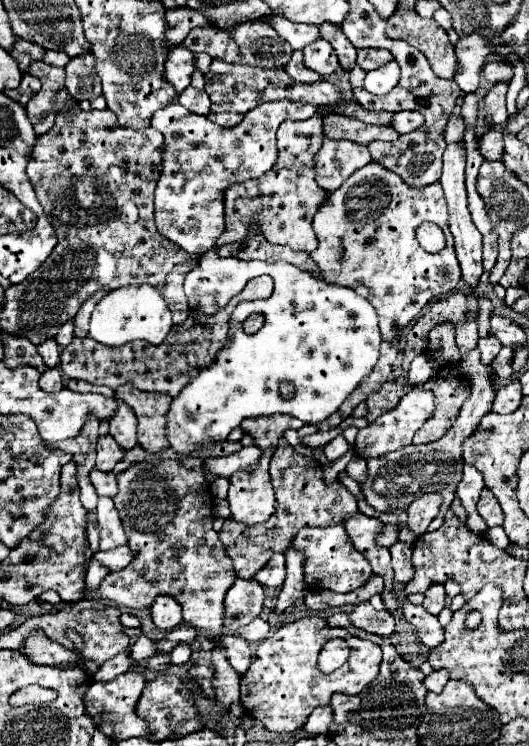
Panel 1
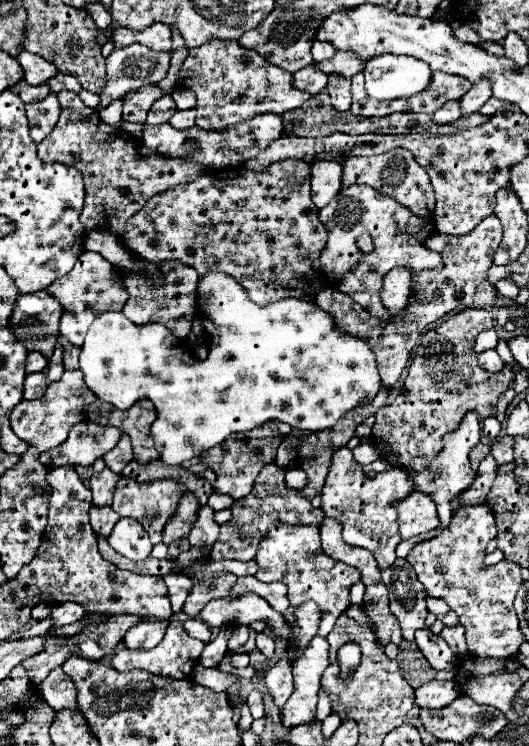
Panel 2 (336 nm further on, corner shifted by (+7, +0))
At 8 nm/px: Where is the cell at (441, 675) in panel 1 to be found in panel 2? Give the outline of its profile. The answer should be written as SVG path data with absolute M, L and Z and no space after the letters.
M431 680L431 682L423 684L421 688L417 688L415 702L421 708L437 710L437 708L445 708L447 704L451 704L457 696L459 696L459 692L457 692L457 684L455 682Z

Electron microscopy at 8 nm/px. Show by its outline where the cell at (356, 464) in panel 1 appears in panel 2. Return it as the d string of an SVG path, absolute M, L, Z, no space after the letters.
M413 492L403 502L397 502L395 508L399 512L401 538L413 538L417 534L439 528L435 502L423 492Z

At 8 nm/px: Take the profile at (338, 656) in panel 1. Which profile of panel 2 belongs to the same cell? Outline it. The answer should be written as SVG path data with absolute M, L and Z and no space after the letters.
M315 636L309 648L293 664L295 690L285 708L281 708L281 722L287 730L317 720L317 692L327 666L329 644L325 638Z

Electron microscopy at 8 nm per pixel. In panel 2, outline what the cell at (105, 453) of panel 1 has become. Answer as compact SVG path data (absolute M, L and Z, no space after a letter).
M105 468L99 474L93 474L93 478L89 480L89 490L93 492L93 506L99 506L99 508L109 506L113 502L113 492L117 482L119 482L119 476L109 468Z

